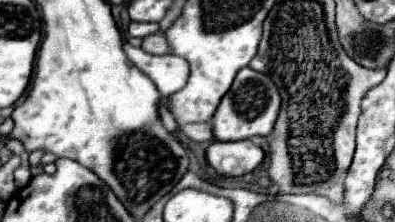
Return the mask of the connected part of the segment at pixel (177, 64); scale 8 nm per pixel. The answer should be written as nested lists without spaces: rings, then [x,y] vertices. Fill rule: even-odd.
[[[129,42],[123,46],[129,60],[141,68],[157,86],[163,96],[171,96],[187,84],[189,64],[181,56],[153,56],[143,52],[141,48],[133,48]]]

